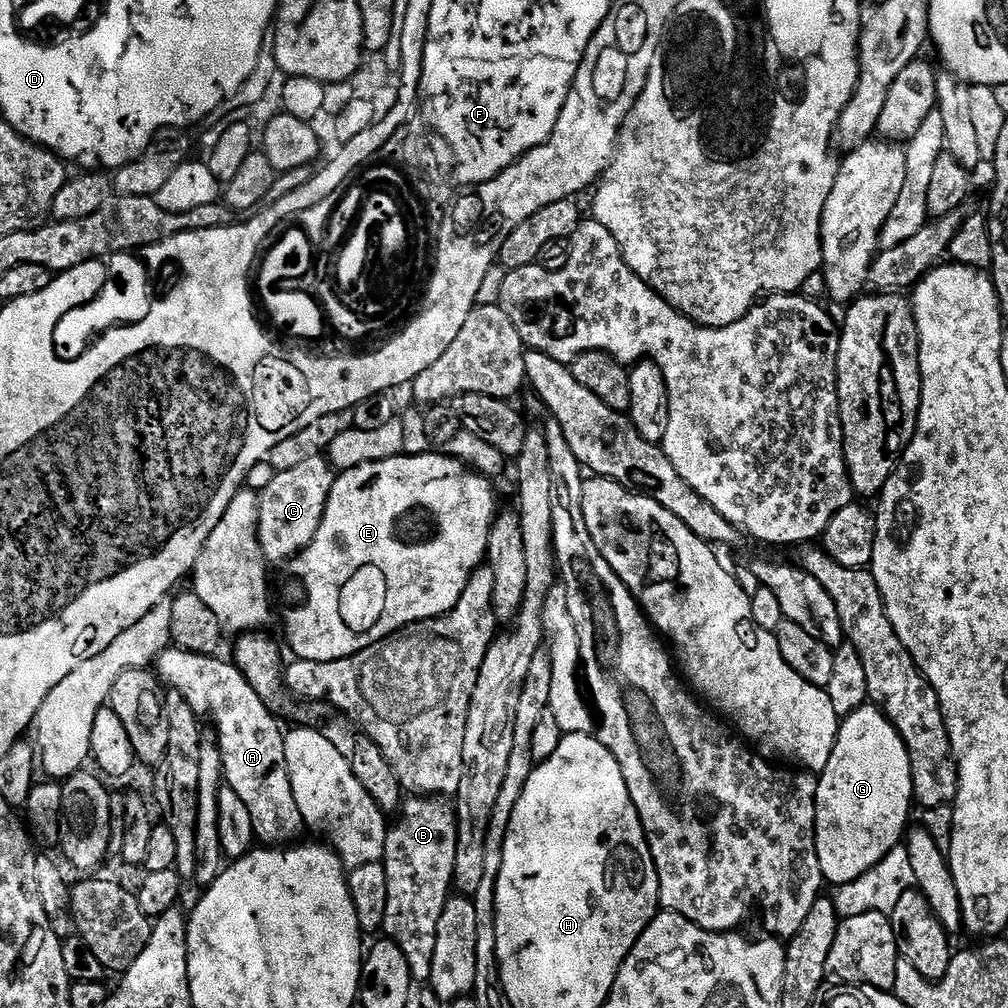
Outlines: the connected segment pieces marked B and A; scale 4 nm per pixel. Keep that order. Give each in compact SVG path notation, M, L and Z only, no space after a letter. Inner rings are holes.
M415 794L405 799L399 813L397 824L393 823L388 830L384 859L386 870L386 918L382 929L383 935L392 940L406 954L406 966L410 966L413 981L431 981L432 963L434 962L434 942L438 938L438 918L446 906L454 885L454 858L456 857L456 810L453 801L448 798L425 798Z
M170 646L161 652L156 659L154 671L171 691L177 692L192 707L197 717L209 716L216 723L214 735L220 748L222 766L224 767L224 784L242 798L246 810L250 810L250 822L254 822L256 840L264 846L288 846L306 832L302 814L298 810L298 802L294 802L294 790L290 786L286 754L284 753L285 729L280 729L281 721L254 694L254 686L246 682L246 678L235 663L219 660L219 655L200 656L197 652L185 652L182 648Z

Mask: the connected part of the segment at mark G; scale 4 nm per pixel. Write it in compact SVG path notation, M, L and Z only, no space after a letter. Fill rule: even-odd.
M875 706L859 708L854 714L843 717L830 762L826 762L826 770L818 776L816 853L825 881L829 885L832 883L832 886L854 882L854 878L866 874L874 865L882 862L882 858L886 858L886 854L901 843L909 827L908 811L911 808L914 808L914 797L910 754L896 727Z

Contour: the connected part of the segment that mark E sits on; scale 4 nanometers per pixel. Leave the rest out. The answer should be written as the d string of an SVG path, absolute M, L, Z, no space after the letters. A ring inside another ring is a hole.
M428 451L432 452L424 452L421 456L401 454L394 458L386 458L382 462L370 462L337 475L328 495L322 522L318 526L318 534L312 539L310 546L303 548L300 555L291 560L286 568L292 577L289 578L288 589L284 592L284 632L288 635L288 644L293 652L291 655L295 659L310 662L341 660L394 635L407 624L416 624L420 620L433 620L446 615L456 605L458 598L462 598L466 582L470 582L476 569L485 563L488 554L488 535L498 515L496 492L488 481L489 477L473 470L463 459L455 460L452 456L439 456L436 453L439 451Z

